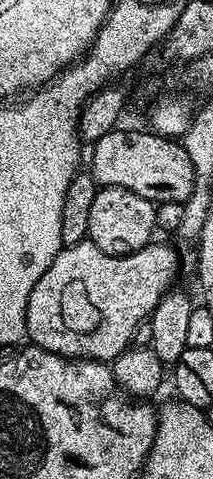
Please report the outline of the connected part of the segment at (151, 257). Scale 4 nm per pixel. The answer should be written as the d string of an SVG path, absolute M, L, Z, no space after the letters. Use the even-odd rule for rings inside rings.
M87 241L61 247L50 269L38 277L34 293L30 293L26 313L27 338L35 346L65 355L68 359L116 359L135 340L138 325L151 316L165 293L173 290L175 283L172 282L176 279L180 259L175 249L167 245L164 241L151 242L133 255L107 255Z

